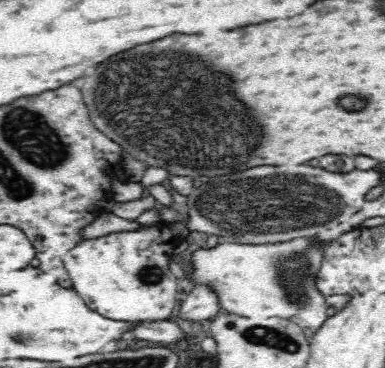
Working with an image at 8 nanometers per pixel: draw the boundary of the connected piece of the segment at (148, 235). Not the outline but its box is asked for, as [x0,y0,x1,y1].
[63,223,176,321]

